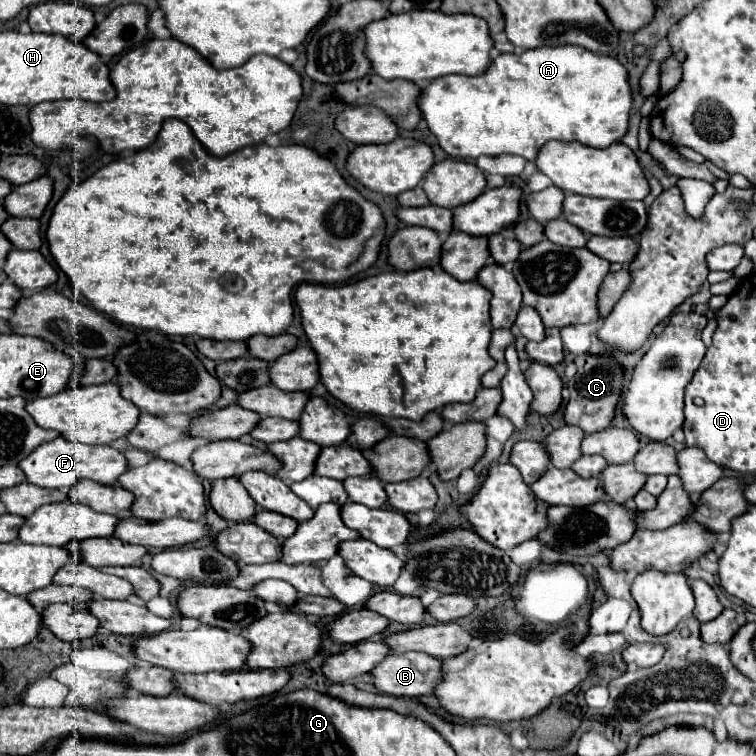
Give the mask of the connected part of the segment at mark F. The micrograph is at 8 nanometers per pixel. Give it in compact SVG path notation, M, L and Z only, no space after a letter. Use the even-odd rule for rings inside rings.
M56 437L48 443L36 447L28 457L24 457L18 467L24 471L26 481L46 489L64 489L74 487L80 479L92 479L102 485L114 485L120 473L126 471L126 457L122 451L108 445L80 445L66 441L64 437Z

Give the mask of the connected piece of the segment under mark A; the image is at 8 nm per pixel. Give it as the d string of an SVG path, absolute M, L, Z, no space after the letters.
M576 45L538 47L522 55L500 53L482 75L444 75L426 85L418 95L418 109L440 147L456 159L476 159L480 155L520 155L534 161L538 149L548 141L578 141L588 147L608 147L628 131L632 95L628 73L618 59L596 55Z

